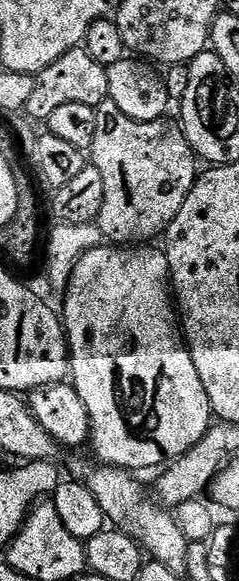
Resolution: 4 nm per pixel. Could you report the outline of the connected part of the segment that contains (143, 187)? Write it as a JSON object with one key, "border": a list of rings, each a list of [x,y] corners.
{"border":[[[110,99],[95,106],[97,131],[93,131],[93,143],[89,150],[90,164],[101,171],[101,183],[105,183],[105,195],[97,218],[100,234],[111,243],[147,243],[150,237],[164,232],[171,220],[181,211],[189,191],[195,185],[197,158],[183,134],[182,124],[162,119],[138,122],[118,109]]]}

